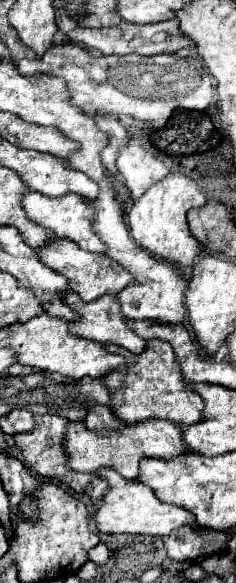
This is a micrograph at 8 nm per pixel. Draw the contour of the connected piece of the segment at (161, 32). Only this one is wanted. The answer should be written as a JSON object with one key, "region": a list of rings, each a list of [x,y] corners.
{"region":[[[167,20],[167,22],[157,22],[157,24],[131,24],[131,22],[121,22],[119,28],[107,28],[107,30],[75,30],[69,36],[73,42],[85,46],[85,48],[95,48],[101,54],[109,56],[109,54],[117,54],[117,56],[125,56],[125,54],[139,54],[139,56],[155,56],[155,54],[175,54],[177,50],[183,48],[191,48],[193,42],[189,42],[189,38],[185,38],[179,30],[179,22],[177,20]]]}

